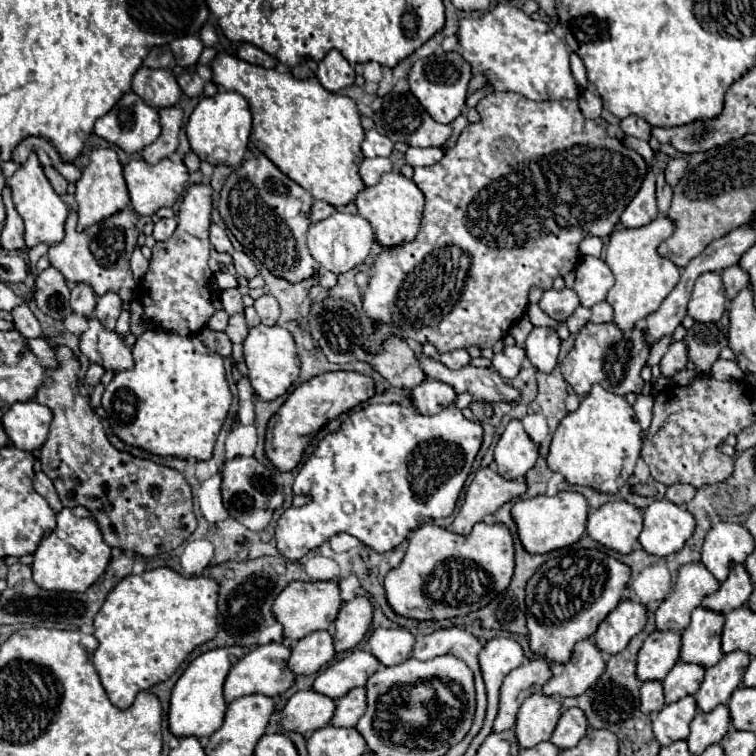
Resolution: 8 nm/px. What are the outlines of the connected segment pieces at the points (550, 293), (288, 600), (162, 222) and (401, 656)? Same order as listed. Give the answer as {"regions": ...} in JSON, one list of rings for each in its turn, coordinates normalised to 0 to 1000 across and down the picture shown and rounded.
{"regions":[[[[746,380],[746,382],[725,382],[712,403],[730,422],[746,425],[749,419],[754,419],[759,414],[759,409],[767,403],[767,398],[757,382]]],[[[384,769],[370,787],[360,798],[360,813],[373,827],[373,837],[378,845],[394,848],[415,835],[431,835],[442,816],[447,813],[447,806],[452,803],[450,779],[444,769]]],[[[225,287],[225,290],[209,290],[206,295],[204,295],[204,316],[206,319],[220,319],[220,316],[225,316],[228,313],[228,308],[230,308],[230,303],[233,303],[233,287]]],[[[497,832],[487,843],[487,853],[505,880],[521,882],[545,866],[548,840],[537,832]]]]}

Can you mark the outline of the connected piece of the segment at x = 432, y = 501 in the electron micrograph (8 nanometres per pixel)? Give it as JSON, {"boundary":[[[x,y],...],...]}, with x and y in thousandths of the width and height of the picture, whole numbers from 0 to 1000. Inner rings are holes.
{"boundary":[[[516,533],[516,536],[484,536],[484,538],[479,536],[479,538],[471,538],[471,541],[463,544],[463,549],[452,557],[452,562],[450,562],[450,567],[447,567],[444,573],[431,575],[431,578],[421,586],[418,597],[405,607],[405,612],[399,615],[397,626],[392,628],[389,642],[386,642],[386,649],[389,649],[389,655],[407,655],[407,657],[410,657],[410,665],[405,665],[402,671],[384,671],[384,673],[378,673],[378,676],[370,681],[370,687],[368,687],[368,692],[365,692],[365,716],[368,716],[368,729],[370,729],[370,734],[376,734],[376,737],[384,739],[384,742],[394,742],[394,739],[399,739],[407,729],[423,724],[429,716],[434,716],[434,713],[437,713],[439,708],[444,708],[444,705],[463,705],[466,710],[476,713],[481,721],[492,724],[492,726],[500,729],[500,731],[511,731],[511,729],[521,726],[524,721],[529,721],[532,716],[537,716],[540,705],[548,702],[550,697],[556,697],[558,692],[571,689],[571,687],[587,687],[587,684],[598,681],[598,676],[601,676],[601,671],[603,671],[603,663],[606,663],[606,655],[608,655],[608,649],[611,649],[611,644],[614,644],[614,636],[616,636],[616,631],[619,631],[619,626],[622,626],[622,620],[624,620],[627,604],[630,604],[630,599],[632,599],[632,594],[635,594],[635,586],[638,586],[638,565],[635,565],[635,560],[619,557],[619,554],[611,549],[611,544],[608,544],[606,538],[601,538],[601,536],[593,536],[593,538],[587,538],[582,546],[569,549],[569,552],[558,552],[558,549],[548,546],[548,538],[545,538],[545,536],[524,536],[524,533]]]}

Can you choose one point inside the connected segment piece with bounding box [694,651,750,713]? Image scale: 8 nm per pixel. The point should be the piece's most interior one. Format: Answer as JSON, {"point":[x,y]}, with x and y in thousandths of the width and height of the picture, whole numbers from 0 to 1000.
{"point":[954,899]}

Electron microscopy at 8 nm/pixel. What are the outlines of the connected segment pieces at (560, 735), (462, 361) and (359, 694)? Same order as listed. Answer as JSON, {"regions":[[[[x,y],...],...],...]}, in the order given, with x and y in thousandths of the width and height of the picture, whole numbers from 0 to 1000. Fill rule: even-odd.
{"regions":[[[[765,935],[749,938],[741,946],[741,954],[728,975],[728,983],[733,983],[738,991],[754,991],[754,988],[765,985],[765,980],[775,970],[775,964],[778,964],[778,954],[775,954],[770,938],[765,938]]],[[[603,462],[603,464],[593,464],[593,467],[585,467],[579,472],[582,480],[587,480],[593,488],[608,488],[614,483],[619,483],[622,478],[622,470],[616,462]]],[[[481,909],[466,911],[460,919],[455,919],[452,925],[444,927],[444,943],[442,943],[437,956],[442,962],[468,962],[481,940],[484,940],[484,914],[481,914]]]]}

